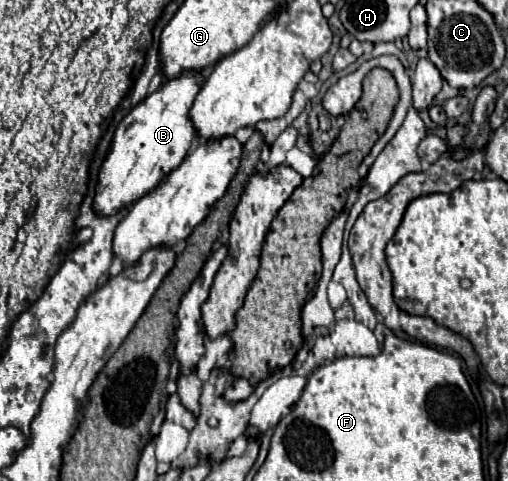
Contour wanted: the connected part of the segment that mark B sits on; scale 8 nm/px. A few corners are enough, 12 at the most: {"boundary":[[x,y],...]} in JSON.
{"boundary":[[202,71],[166,79],[118,125],[94,209],[114,215],[186,157]]}

